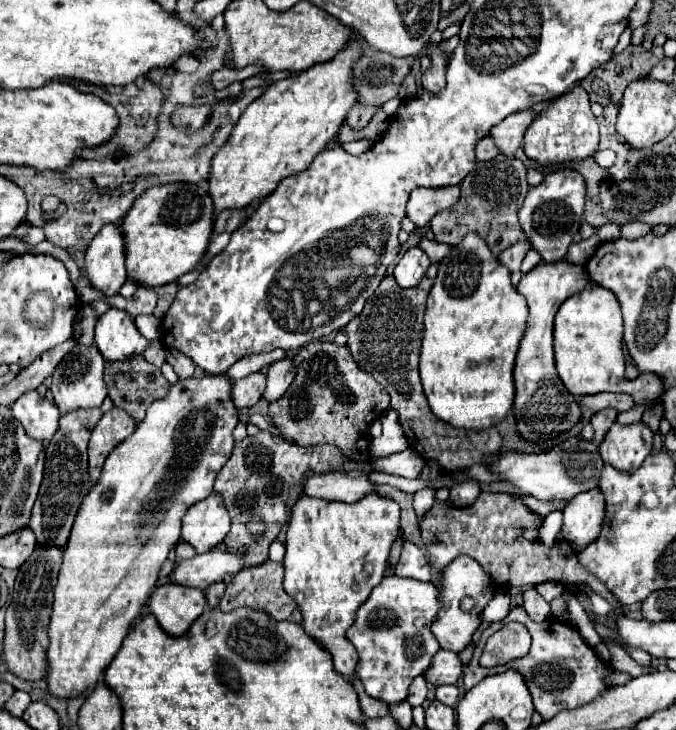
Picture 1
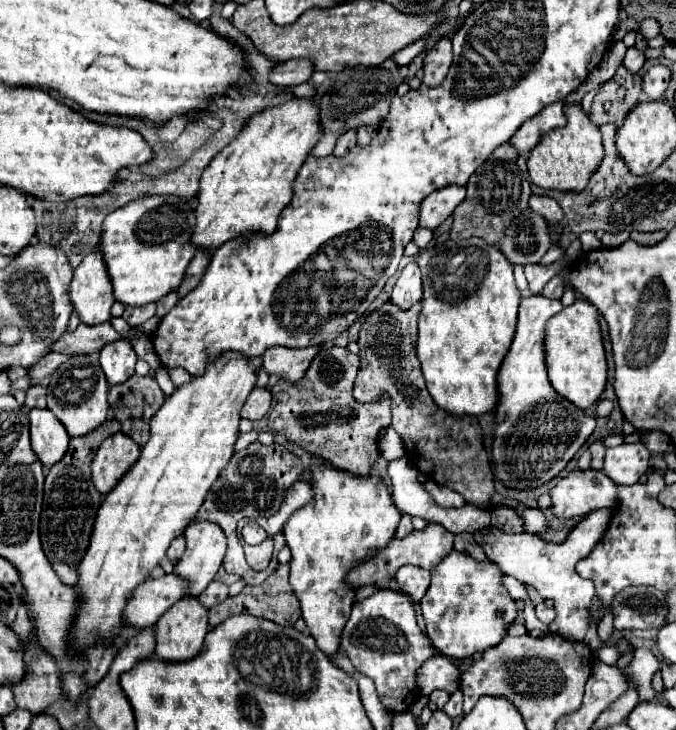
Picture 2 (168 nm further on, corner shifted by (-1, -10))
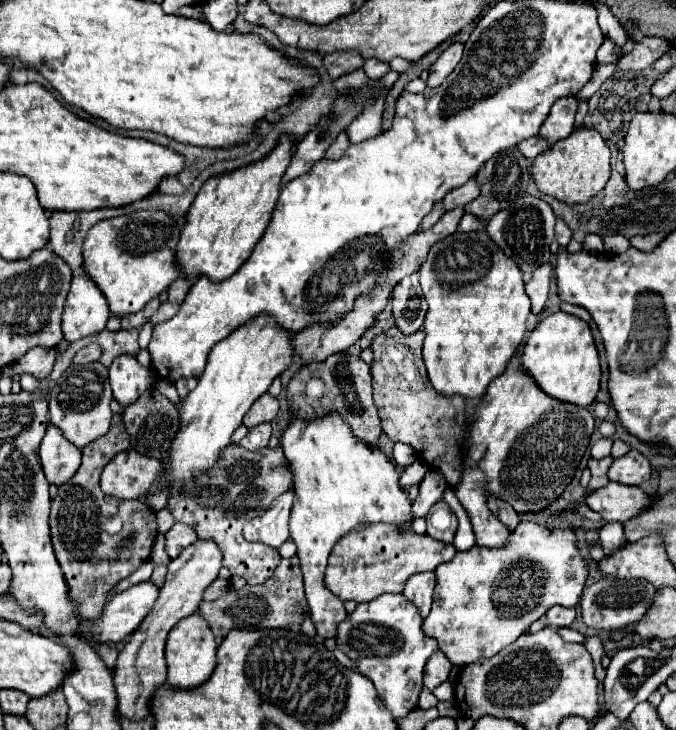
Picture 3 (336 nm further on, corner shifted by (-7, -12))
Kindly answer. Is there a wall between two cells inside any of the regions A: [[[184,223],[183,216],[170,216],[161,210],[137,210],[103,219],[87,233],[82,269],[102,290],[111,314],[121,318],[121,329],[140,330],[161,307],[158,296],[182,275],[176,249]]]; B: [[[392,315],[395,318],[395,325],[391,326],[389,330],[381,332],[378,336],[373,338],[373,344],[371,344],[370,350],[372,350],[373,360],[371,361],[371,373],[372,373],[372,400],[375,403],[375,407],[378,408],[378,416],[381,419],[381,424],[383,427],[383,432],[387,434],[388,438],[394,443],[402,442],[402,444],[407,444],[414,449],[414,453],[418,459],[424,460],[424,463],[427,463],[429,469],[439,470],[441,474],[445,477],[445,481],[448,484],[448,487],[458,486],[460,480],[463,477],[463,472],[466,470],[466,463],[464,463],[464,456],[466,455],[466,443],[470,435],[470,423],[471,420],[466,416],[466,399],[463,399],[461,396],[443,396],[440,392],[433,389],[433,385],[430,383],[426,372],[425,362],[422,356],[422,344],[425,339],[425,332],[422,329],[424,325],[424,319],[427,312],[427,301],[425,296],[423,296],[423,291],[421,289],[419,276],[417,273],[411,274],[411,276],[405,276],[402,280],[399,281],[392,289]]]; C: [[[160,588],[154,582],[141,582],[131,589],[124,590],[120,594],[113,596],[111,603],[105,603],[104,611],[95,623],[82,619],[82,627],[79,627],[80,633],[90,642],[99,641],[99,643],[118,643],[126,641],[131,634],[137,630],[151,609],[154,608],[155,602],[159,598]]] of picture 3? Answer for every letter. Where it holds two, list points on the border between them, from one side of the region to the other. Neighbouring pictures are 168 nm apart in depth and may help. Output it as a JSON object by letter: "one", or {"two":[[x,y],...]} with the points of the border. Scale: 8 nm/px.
{"A":{"two":[[157,298],[154,297],[141,309],[124,315],[121,318]]},"B":{"two":[[395,325],[407,333],[419,328],[421,329]]},"C":"one"}

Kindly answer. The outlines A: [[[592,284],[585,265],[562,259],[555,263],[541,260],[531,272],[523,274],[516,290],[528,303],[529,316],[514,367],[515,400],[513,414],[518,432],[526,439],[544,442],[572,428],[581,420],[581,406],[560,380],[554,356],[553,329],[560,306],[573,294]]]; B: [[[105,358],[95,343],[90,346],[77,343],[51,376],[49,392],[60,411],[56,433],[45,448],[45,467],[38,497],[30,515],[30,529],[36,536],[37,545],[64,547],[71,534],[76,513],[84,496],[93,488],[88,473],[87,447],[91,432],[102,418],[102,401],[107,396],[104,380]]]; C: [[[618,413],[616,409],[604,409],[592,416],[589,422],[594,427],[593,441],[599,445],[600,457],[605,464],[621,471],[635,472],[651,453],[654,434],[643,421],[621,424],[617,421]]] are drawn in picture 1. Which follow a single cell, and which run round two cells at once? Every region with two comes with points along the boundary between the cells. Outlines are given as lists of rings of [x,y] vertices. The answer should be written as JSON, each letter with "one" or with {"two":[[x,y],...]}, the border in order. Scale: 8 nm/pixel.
{"A":"one","B":{"two":[[98,407],[79,408],[67,411],[61,415]]},"C":{"two":[[616,421],[605,431],[599,444]]}}

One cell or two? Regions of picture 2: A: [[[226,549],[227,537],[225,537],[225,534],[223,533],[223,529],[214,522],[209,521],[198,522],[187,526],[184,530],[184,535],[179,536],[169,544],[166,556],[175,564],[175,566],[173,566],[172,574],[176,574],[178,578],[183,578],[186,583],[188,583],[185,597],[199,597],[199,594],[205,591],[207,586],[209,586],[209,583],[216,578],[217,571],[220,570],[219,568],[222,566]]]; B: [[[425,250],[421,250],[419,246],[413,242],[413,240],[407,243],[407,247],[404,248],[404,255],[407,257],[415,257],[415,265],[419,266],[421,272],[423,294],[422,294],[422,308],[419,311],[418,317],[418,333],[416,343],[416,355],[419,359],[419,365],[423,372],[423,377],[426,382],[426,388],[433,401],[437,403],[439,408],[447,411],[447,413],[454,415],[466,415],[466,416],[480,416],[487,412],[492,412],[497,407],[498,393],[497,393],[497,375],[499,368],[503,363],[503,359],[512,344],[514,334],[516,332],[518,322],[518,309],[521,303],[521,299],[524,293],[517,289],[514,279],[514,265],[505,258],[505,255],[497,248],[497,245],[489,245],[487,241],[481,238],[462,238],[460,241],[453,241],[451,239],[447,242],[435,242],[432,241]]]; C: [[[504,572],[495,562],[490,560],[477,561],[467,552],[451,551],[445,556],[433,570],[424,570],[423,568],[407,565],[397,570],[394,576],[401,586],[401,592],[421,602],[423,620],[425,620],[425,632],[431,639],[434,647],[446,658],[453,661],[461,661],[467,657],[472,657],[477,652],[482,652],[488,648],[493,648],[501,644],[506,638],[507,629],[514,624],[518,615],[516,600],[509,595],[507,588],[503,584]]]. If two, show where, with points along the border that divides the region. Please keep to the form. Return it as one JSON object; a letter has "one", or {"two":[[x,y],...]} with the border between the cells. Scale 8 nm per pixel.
{"A":{"two":[[184,535],[184,551],[174,563]]},"B":"one","C":{"two":[[430,571],[429,585],[420,601]]}}

